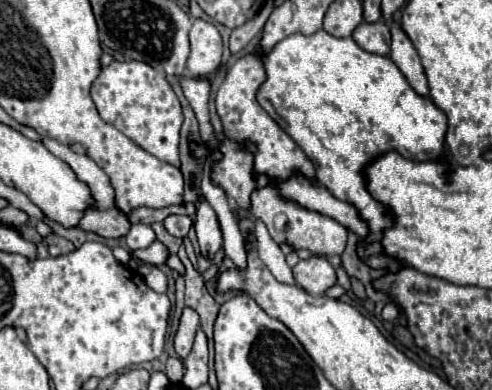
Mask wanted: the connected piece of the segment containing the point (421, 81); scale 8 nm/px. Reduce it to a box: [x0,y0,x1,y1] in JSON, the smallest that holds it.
[390,24,428,96]

